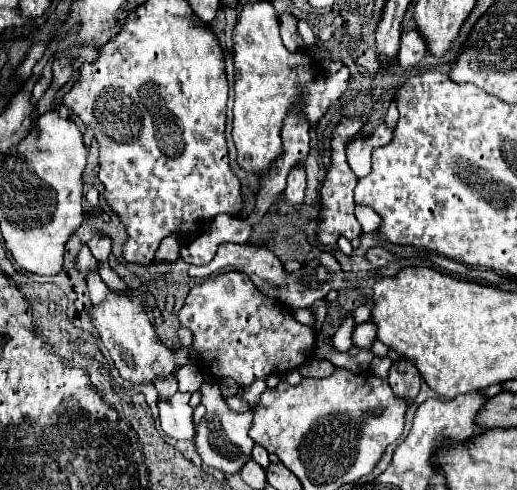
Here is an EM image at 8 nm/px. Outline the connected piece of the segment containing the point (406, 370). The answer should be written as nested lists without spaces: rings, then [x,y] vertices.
[[[400,357],[400,361],[396,361],[392,367],[390,367],[390,375],[388,375],[388,383],[392,387],[392,391],[396,393],[396,397],[412,403],[420,391],[420,385],[422,385],[422,379],[420,379],[420,373],[418,369],[404,357]]]

